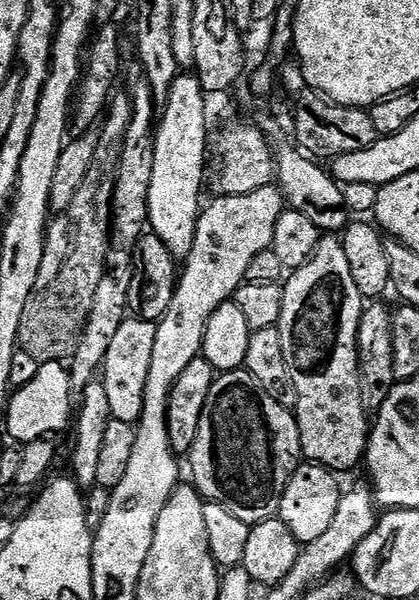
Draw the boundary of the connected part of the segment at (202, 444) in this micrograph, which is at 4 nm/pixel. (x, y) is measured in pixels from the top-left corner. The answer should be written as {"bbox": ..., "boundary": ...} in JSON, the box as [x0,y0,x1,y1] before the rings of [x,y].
{"bbox":[187,367,302,527],"boundary":[[[242,367],[220,374],[214,380],[199,419],[199,435],[195,435],[193,448],[187,454],[189,465],[193,468],[192,484],[206,502],[218,501],[231,511],[231,515],[235,515],[235,519],[243,519],[250,527],[261,521],[274,520],[280,514],[285,489],[302,457],[296,416],[271,399],[255,375]]]}

